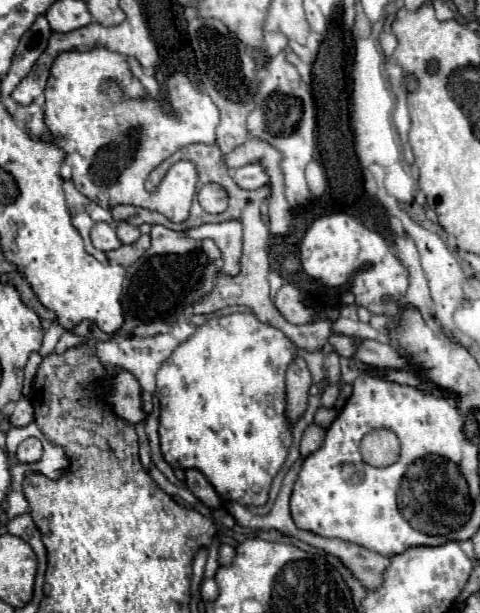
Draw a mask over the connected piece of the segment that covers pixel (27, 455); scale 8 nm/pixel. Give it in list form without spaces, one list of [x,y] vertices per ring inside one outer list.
[[[24,443],[22,445],[22,449],[18,449],[16,451],[16,459],[18,459],[18,463],[34,463],[34,461],[38,461],[42,457],[42,447],[40,445],[36,445],[36,443]]]

